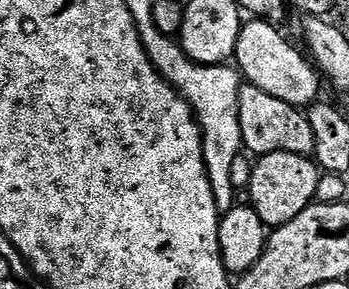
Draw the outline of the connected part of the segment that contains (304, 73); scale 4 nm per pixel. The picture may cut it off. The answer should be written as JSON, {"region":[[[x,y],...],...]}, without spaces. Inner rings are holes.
{"region":[[[268,19],[245,20],[242,38],[243,76],[247,84],[266,91],[266,95],[274,95],[274,99],[282,99],[282,103],[297,107],[311,106],[319,98],[316,96],[320,93],[321,74],[317,66],[307,56],[304,58],[272,25],[275,24]]]}

